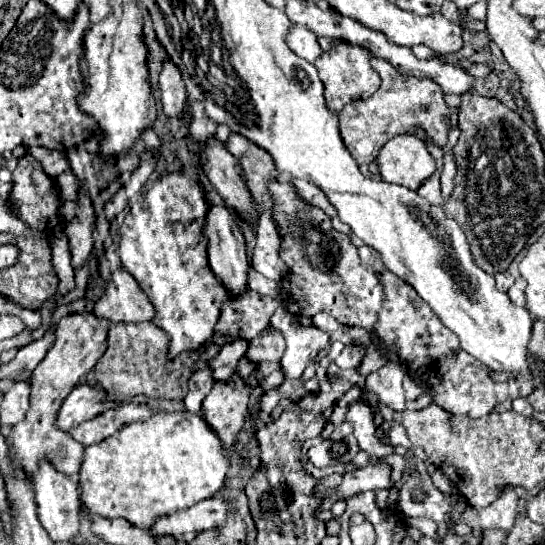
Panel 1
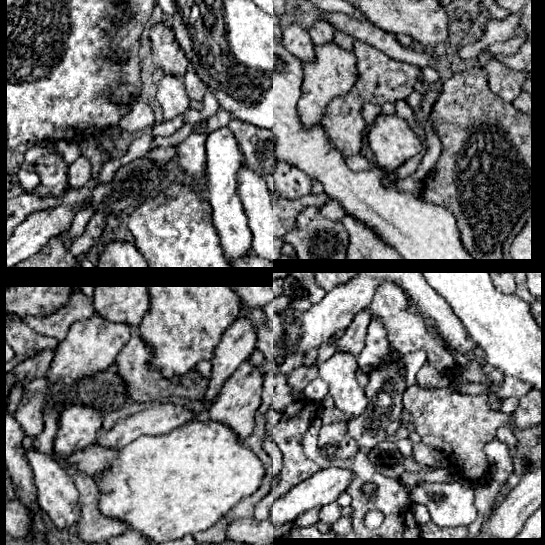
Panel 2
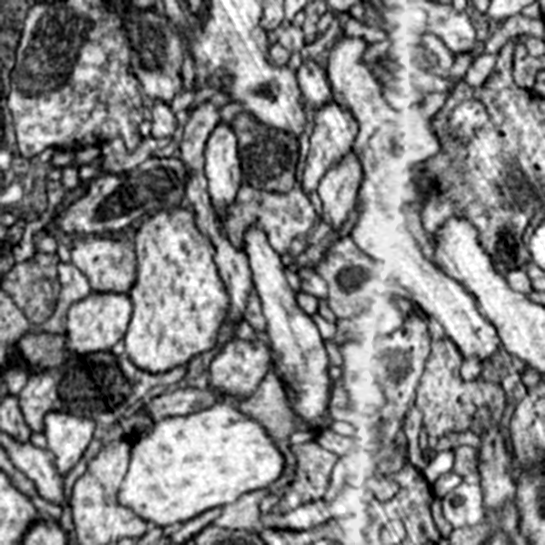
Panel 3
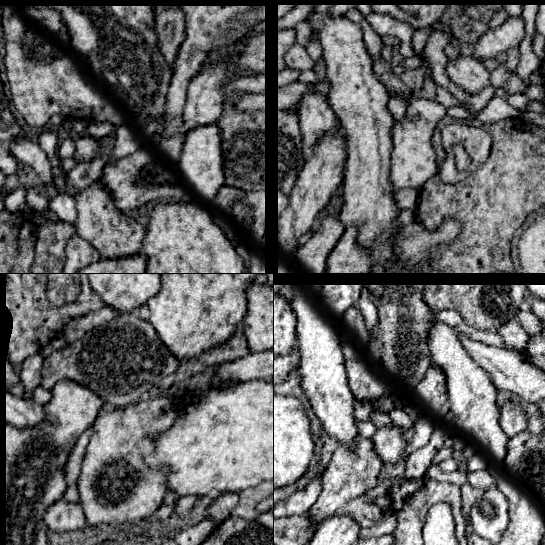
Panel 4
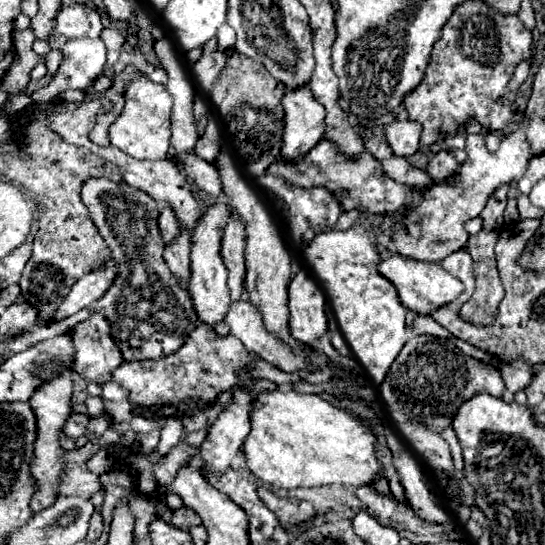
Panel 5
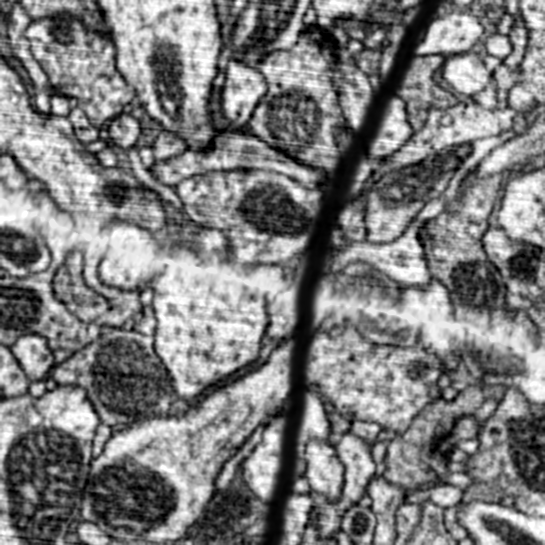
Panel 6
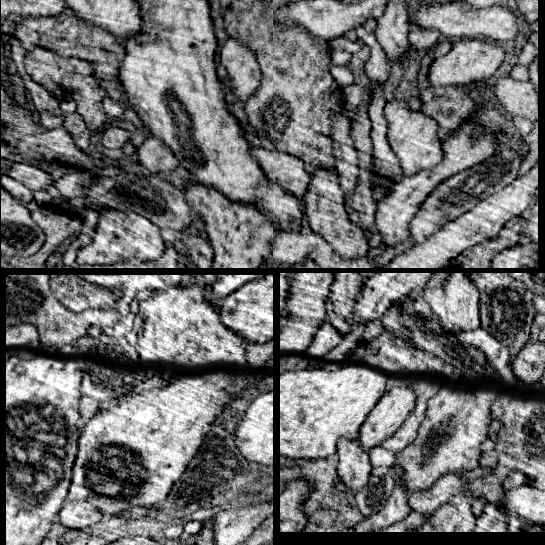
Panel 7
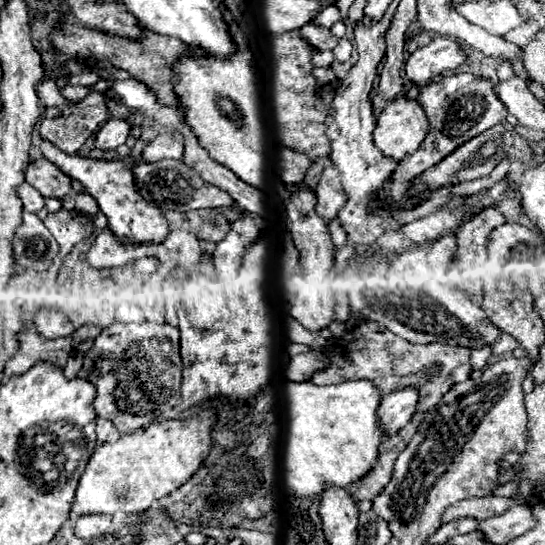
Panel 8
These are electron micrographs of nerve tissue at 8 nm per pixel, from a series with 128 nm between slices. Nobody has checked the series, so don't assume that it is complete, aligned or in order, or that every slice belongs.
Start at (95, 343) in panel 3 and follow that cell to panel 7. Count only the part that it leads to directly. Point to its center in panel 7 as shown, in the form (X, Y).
(122, 237)

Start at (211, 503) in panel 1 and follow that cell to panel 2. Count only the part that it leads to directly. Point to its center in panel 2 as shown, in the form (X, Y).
(326, 485)

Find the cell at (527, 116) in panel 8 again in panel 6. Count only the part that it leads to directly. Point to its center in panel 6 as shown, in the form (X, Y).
(466, 73)

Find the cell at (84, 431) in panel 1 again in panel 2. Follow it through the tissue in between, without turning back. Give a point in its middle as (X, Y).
(163, 418)

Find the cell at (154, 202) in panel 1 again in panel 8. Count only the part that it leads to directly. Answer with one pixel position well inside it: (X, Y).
(234, 344)

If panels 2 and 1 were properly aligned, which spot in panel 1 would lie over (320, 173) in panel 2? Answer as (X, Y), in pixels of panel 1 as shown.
(335, 187)

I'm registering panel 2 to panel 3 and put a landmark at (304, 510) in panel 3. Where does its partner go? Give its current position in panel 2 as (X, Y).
(291, 496)

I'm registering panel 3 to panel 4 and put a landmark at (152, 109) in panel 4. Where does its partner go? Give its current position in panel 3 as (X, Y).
(178, 92)

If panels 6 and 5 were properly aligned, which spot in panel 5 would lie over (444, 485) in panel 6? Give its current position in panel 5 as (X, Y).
(96, 484)

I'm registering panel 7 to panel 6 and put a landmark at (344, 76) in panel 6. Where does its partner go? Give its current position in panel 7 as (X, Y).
(323, 77)

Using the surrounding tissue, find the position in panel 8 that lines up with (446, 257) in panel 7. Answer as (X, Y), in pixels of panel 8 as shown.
(431, 243)

